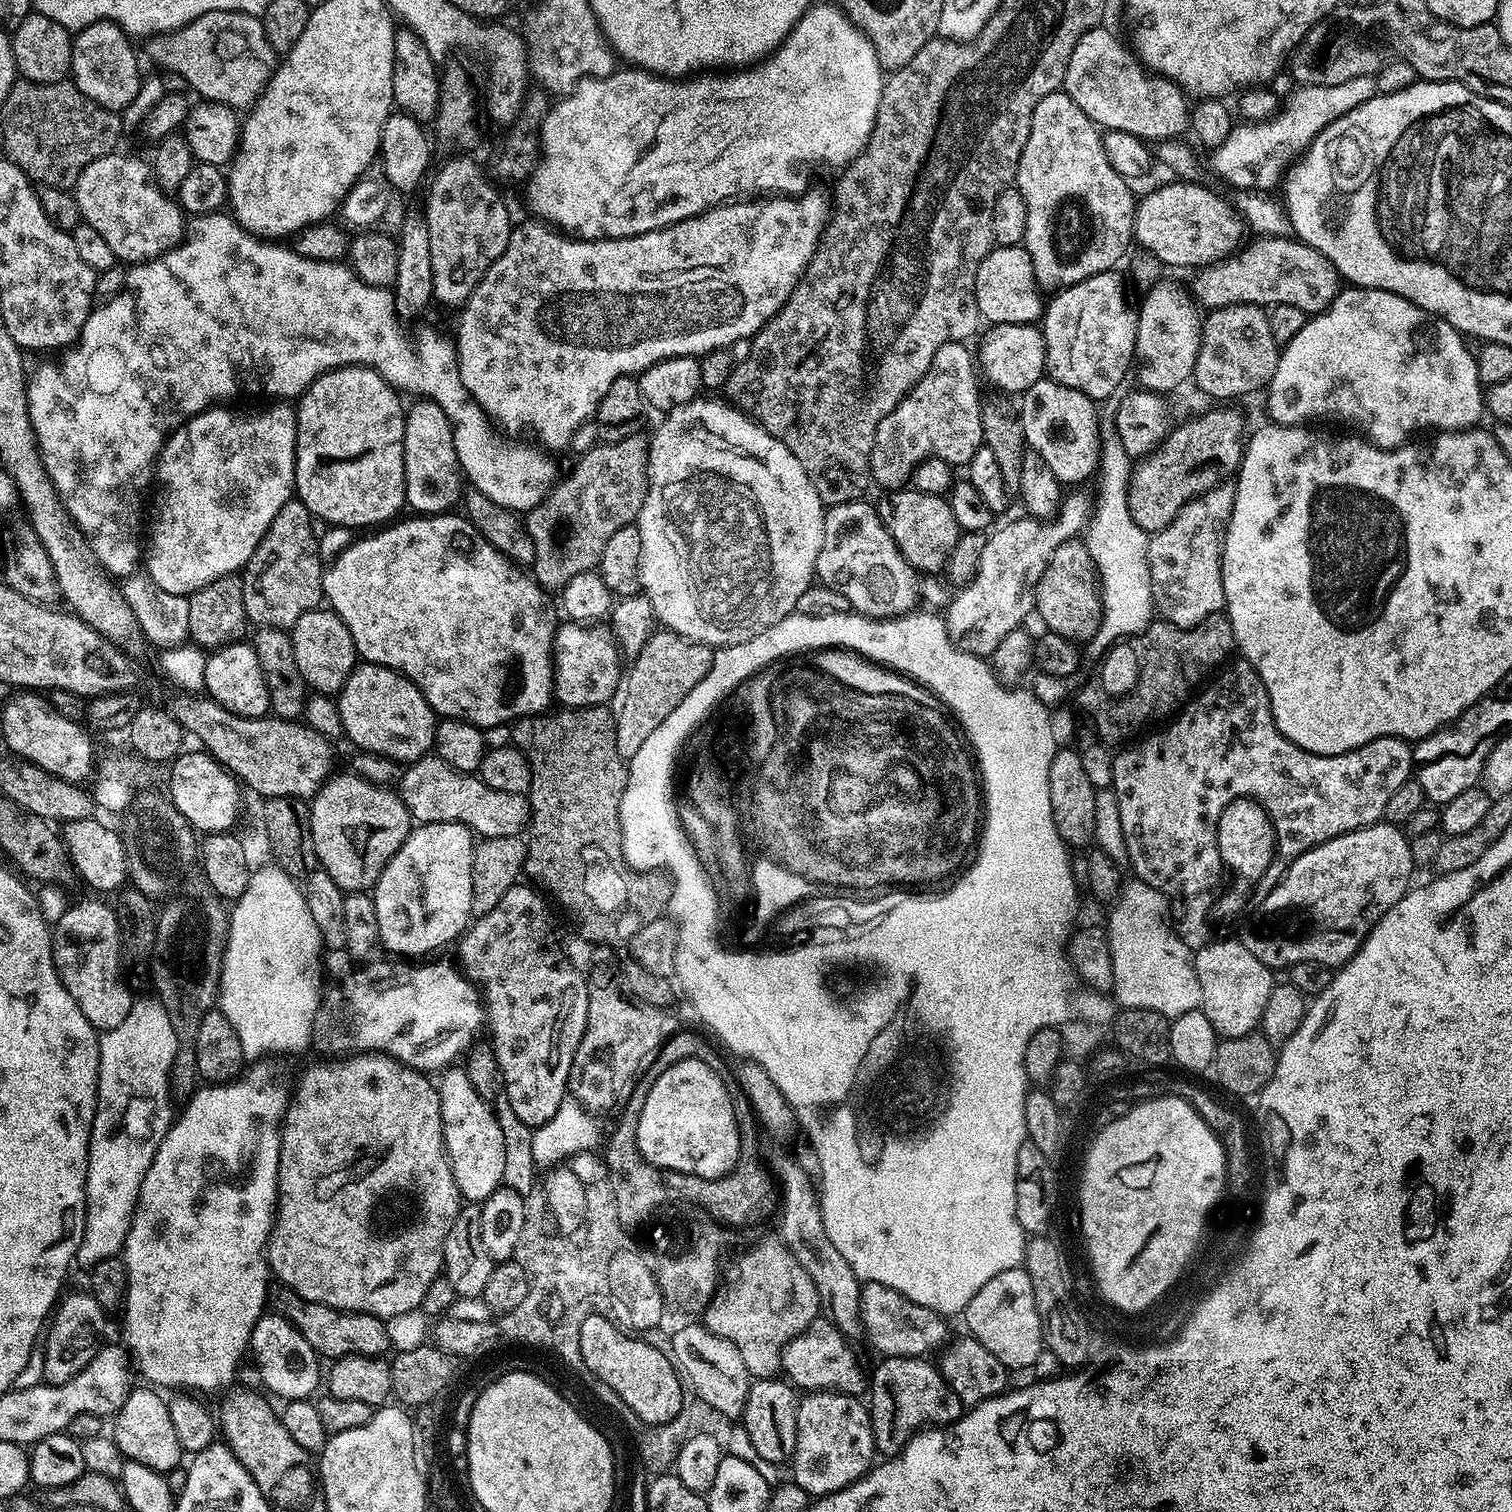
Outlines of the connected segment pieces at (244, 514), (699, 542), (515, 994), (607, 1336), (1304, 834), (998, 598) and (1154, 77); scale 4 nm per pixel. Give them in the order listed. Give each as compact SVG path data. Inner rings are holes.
M272 402L269 408L261 412L231 412L228 406L213 406L205 408L197 416L188 417L186 423L175 429L165 439L163 448L160 449L158 463L154 468L155 483L160 483L160 509L156 512L156 521L152 524L148 536L146 532L146 547L142 552L142 568L147 576L166 594L178 594L179 596L191 596L202 586L210 586L223 576L230 576L239 573L244 565L254 554L258 542L266 534L270 522L274 522L274 514L286 506L286 502L293 499L296 486L296 409L288 402Z
M697 398L686 402L682 406L672 408L663 417L664 420L656 428L656 433L651 433L650 443L648 445L648 491L644 494L642 502L642 510L640 515L636 517L636 529L642 538L642 554L638 554L638 574L640 575L640 587L642 595L650 598L650 606L654 610L656 620L659 621L667 631L676 632L685 640L692 640L696 644L706 644L709 646L723 646L726 644L737 644L738 642L746 642L750 638L754 638L754 634L762 634L762 630L770 630L770 626L774 626L778 622L782 622L782 618L793 615L796 612L796 603L798 598L802 598L802 594L814 582L816 575L816 559L818 558L818 550L822 550L822 538L824 537L824 513L826 505L820 501L818 490L814 490L814 486L810 482L810 478L806 474L806 470L802 470L802 462L798 462L798 458L794 458L794 454L790 454L790 450L786 450L786 446L782 442L778 442L778 438L774 438L763 426L756 423L747 411L741 410L735 404L727 399L721 400L704 400L705 398Z
M517 882L510 890L506 890L502 902L498 902L498 906L494 906L494 910L490 910L490 914L485 916L477 916L471 921L470 927L459 937L460 944L460 960L459 967L465 976L472 981L473 984L482 989L482 998L486 1003L486 1024L492 1027L492 1041L490 1047L496 1053L496 1061L500 1067L500 1079L503 1081L502 1092L506 1097L508 1095L508 1104L512 1107L512 1112L524 1124L532 1124L531 1126L539 1126L547 1122L554 1116L555 1111L569 1091L568 1075L572 1069L574 1062L574 1054L578 1050L578 1042L582 1042L582 1034L586 1030L586 1018L588 1017L588 981L589 977L584 976L584 968L580 964L588 964L592 960L592 948L579 936L576 932L571 932L568 928L560 925L560 920L554 913L548 909L548 904L539 896L541 893L535 887L529 886L524 882Z
M588 1316L580 1324L580 1354L591 1372L610 1386L646 1425L668 1424L677 1419L686 1408L686 1388L682 1377L665 1349L663 1352L662 1349L639 1340L639 1335L629 1335L622 1329L615 1328L604 1316Z
M1243 658L1233 659L1227 667L1217 671L1215 676L1216 681L1200 697L1197 695L1195 699L1185 703L1179 709L1178 715L1175 717L1177 720L1169 728L1164 728L1161 732L1156 732L1153 736L1146 737L1141 744L1136 744L1133 748L1126 749L1125 752L1119 753L1117 751L1112 762L1114 778L1112 779L1111 790L1115 792L1118 800L1118 811L1121 814L1122 832L1125 835L1131 871L1136 871L1133 872L1135 879L1154 886L1154 890L1158 890L1163 896L1170 898L1172 903L1170 916L1174 921L1174 931L1179 936L1181 942L1187 944L1189 949L1192 950L1203 948L1205 944L1209 943L1210 937L1213 935L1213 933L1211 934L1211 926L1213 927L1213 925L1210 923L1209 912L1212 908L1214 893L1221 887L1220 872L1222 873L1222 863L1220 857L1217 856L1216 823L1219 821L1223 808L1228 803L1234 802L1235 799L1240 797L1256 800L1264 808L1270 822L1273 824L1273 830L1276 832L1276 852L1279 859L1281 860L1282 858L1284 862L1291 862L1297 856L1302 855L1303 852L1310 851L1318 844L1325 844L1328 840L1338 838L1342 834L1353 832L1359 828L1367 828L1368 825L1377 823L1383 817L1390 794L1394 794L1394 790L1398 790L1398 786L1402 786L1402 782L1409 780L1414 772L1412 767L1412 748L1409 741L1401 740L1398 736L1383 736L1377 740L1366 742L1352 752L1343 752L1337 756L1319 756L1298 747L1294 742L1290 742L1278 730L1278 726L1272 717L1272 707L1270 706L1270 698L1268 697L1266 686L1249 660Z
M1076 490L1073 496L1065 495L1060 502L1060 509L1051 518L1023 518L1024 520L1012 520L1009 524L1004 524L996 533L991 533L988 536L988 541L986 542L986 547L982 549L982 562L978 562L978 574L974 574L974 578L970 583L965 584L963 588L959 589L949 599L946 605L946 623L948 625L948 633L950 634L952 641L963 650L963 652L969 652L975 656L982 656L985 658L991 657L994 650L998 650L998 642L1002 642L1002 638L1006 638L1006 634L1010 634L1010 630L1021 627L1025 623L1024 619L1029 615L1033 615L1034 609L1036 607L1036 587L1038 582L1042 578L1042 574L1046 570L1046 566L1050 562L1050 558L1054 558L1054 550L1058 550L1058 546L1062 546L1062 542L1071 540L1073 538L1079 537L1081 533L1087 529L1089 521L1092 519L1094 511L1094 500L1091 496L1088 497L1086 493L1080 492L1084 490Z
M1107 26L1092 28L1078 38L1078 46L1074 46L1074 54L1070 54L1070 62L1066 66L1062 90L1076 103L1078 110L1086 114L1086 118L1104 130L1122 130L1139 136L1145 142L1165 142L1183 137L1183 132L1187 133L1190 128L1190 100L1187 100L1185 89L1167 76L1146 70L1135 51L1129 45L1127 48Z

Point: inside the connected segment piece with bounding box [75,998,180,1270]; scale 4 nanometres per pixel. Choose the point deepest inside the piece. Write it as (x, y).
(134, 1098)

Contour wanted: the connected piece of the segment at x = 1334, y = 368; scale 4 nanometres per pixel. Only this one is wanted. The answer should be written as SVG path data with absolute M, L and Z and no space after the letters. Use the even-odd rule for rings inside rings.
M1348 286L1337 294L1334 302L1326 311L1315 313L1305 322L1302 330L1298 330L1298 334L1294 334L1294 338L1290 338L1290 342L1281 347L1278 366L1266 389L1268 412L1272 415L1269 417L1278 424L1300 426L1308 422L1308 419L1320 420L1323 416L1337 416L1338 419L1349 420L1354 427L1361 428L1365 432L1361 433L1376 447L1395 450L1409 438L1412 438L1407 438L1407 436L1412 436L1415 432L1422 431L1423 428L1436 428L1435 430L1440 432L1458 432L1479 425L1476 423L1479 422L1480 415L1482 417L1485 415L1486 405L1484 403L1485 389L1479 380L1479 370L1476 363L1477 359L1471 356L1469 350L1466 350L1465 337L1457 332L1454 326L1450 326L1448 320L1414 306L1414 302L1410 302L1398 294L1390 294L1386 290L1378 290L1377 288Z

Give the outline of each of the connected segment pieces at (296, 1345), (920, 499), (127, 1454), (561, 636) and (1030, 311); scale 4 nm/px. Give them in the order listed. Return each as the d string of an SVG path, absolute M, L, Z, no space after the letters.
M265 1314L254 1326L250 1356L256 1359L256 1368L260 1371L260 1380L276 1396L281 1396L281 1401L307 1400L312 1391L322 1384L322 1368L320 1372L321 1357L302 1338L299 1330L288 1321L283 1314L271 1316Z
M901 486L883 493L880 501L875 501L876 515L879 516L890 538L898 546L902 558L920 574L936 574L948 563L950 550L958 542L962 529L954 522L954 510L950 510L944 496L922 494L917 488Z
M133 1387L129 1391L128 1397L114 1414L114 1419L111 1421L113 1424L110 1424L110 1435L125 1460L133 1460L142 1466L150 1466L150 1470L167 1474L182 1464L178 1433L174 1431L174 1422L170 1422L169 1401L163 1400L160 1397L163 1395L155 1387L143 1387Z
M564 622L556 629L556 639L554 641L554 696L557 701L561 700L564 708L589 708L595 704L608 704L617 695L622 679L622 657L620 649L617 648L615 640L612 638L611 631L604 626L585 626L575 622Z
M1019 244L993 247L992 251L986 254L986 258L982 258L982 266L978 266L978 278L974 282L974 294L978 298L978 310L980 311L981 317L989 325L1036 324L1041 319L1046 307L1045 297L1040 297L1042 295L1042 289L1036 283L1034 262L1030 258L1027 248Z

